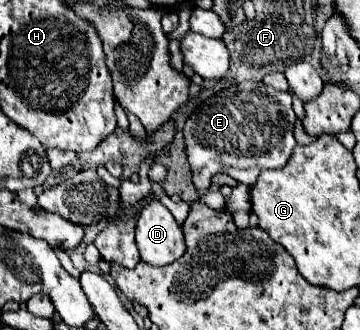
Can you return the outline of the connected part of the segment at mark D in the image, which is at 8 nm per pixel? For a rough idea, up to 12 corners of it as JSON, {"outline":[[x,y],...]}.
{"outline":[[158,201],[136,221],[140,259],[174,263],[184,255],[184,235]]}

